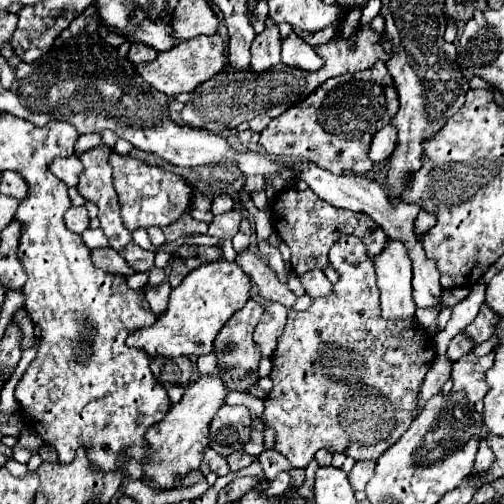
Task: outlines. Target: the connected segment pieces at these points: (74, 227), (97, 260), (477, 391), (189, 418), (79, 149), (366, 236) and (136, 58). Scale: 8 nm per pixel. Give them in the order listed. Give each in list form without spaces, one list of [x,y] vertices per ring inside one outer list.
[[[71,207],[71,209],[65,213],[65,225],[67,225],[69,231],[81,235],[81,233],[89,227],[87,209],[85,209],[85,207]]]
[[[111,247],[107,249],[95,249],[91,251],[91,257],[93,257],[93,263],[107,271],[107,273],[117,273],[117,275],[133,275],[135,271],[127,265],[127,261],[123,257],[119,257],[119,253]]]
[[[473,353],[469,355],[463,355],[459,361],[453,363],[453,391],[455,389],[463,389],[467,399],[471,403],[483,399],[489,391],[487,383],[485,383],[485,371],[491,369],[495,361],[495,355],[489,353],[489,355],[483,355],[483,357],[477,357]]]
[[[219,375],[211,377],[199,377],[189,389],[185,389],[185,395],[179,403],[171,405],[169,413],[165,415],[163,421],[153,425],[147,433],[147,447],[149,447],[149,457],[143,461],[143,475],[153,481],[159,489],[169,491],[175,489],[177,479],[187,477],[191,471],[199,469],[203,461],[203,449],[207,449],[207,429],[209,421],[217,413],[217,409],[223,405],[225,395],[229,391],[225,389],[223,381]]]
[[[81,135],[79,137],[79,141],[77,141],[77,145],[75,145],[75,155],[81,155],[83,151],[87,151],[87,149],[93,149],[93,147],[97,147],[97,145],[101,145],[103,141],[101,141],[101,135]]]
[[[309,189],[281,191],[271,205],[271,223],[279,237],[289,245],[291,265],[297,273],[329,267],[327,253],[331,245],[343,235],[357,235],[363,241],[369,257],[375,257],[375,253],[379,253],[379,249],[383,249],[383,245],[387,243],[387,235],[383,233],[383,229],[379,229],[379,225],[375,225],[375,221],[371,221],[371,217],[363,217],[363,213],[351,213],[347,209],[333,207],[327,201],[321,201]]]
[[[131,45],[129,49],[129,61],[139,65],[139,63],[147,63],[147,61],[153,61],[157,57],[157,53],[153,49],[147,49],[145,45]]]

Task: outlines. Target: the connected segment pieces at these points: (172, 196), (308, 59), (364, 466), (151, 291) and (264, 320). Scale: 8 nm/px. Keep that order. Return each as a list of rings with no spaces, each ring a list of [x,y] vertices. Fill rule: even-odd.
[[[113,153],[109,157],[109,165],[113,167],[113,181],[121,203],[123,225],[129,231],[135,231],[139,227],[143,229],[167,227],[189,209],[191,187],[183,177],[169,173],[163,167],[151,167],[145,165],[143,161],[137,161],[133,157],[123,157],[119,153]]]
[[[291,33],[281,41],[281,61],[289,67],[311,69],[311,71],[323,65],[323,59],[315,53],[315,49],[307,45],[297,33]]]
[[[357,461],[355,467],[353,467],[351,473],[349,473],[349,483],[351,483],[351,487],[353,487],[355,491],[363,491],[365,485],[367,485],[367,481],[371,479],[373,471],[375,471],[375,463],[373,463],[373,461]]]
[[[163,283],[159,287],[147,285],[147,301],[149,301],[151,311],[155,313],[155,317],[161,317],[167,311],[169,293],[171,293],[171,285],[169,283]]]
[[[269,303],[265,307],[265,313],[261,315],[261,321],[255,327],[255,343],[261,347],[263,357],[269,357],[275,347],[277,347],[277,337],[281,335],[283,327],[285,327],[285,319],[287,319],[287,307]]]

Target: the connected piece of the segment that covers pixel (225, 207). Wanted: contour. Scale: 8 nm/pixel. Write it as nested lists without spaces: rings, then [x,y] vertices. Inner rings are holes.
[[[221,193],[221,195],[217,195],[217,197],[213,199],[213,207],[211,207],[211,211],[213,211],[213,215],[227,213],[229,209],[233,209],[233,205],[235,205],[233,197],[229,197],[227,193]]]

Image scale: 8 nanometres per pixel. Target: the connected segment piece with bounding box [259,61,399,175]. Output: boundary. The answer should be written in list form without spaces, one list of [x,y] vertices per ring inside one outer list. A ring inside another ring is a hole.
[[[377,61],[371,69],[367,69],[363,73],[355,73],[351,77],[347,77],[347,75],[333,77],[331,81],[325,81],[315,93],[311,93],[311,97],[307,97],[307,101],[301,101],[299,105],[287,109],[279,117],[271,119],[271,123],[265,127],[265,131],[261,131],[259,143],[265,147],[265,151],[271,157],[279,157],[279,161],[287,161],[287,159],[289,161],[315,161],[319,167],[323,167],[335,175],[343,175],[343,173],[365,175],[373,167],[373,161],[367,155],[369,143],[379,129],[387,127],[391,123],[397,109],[399,109],[399,99],[397,99],[391,75],[389,75],[385,63]]]

